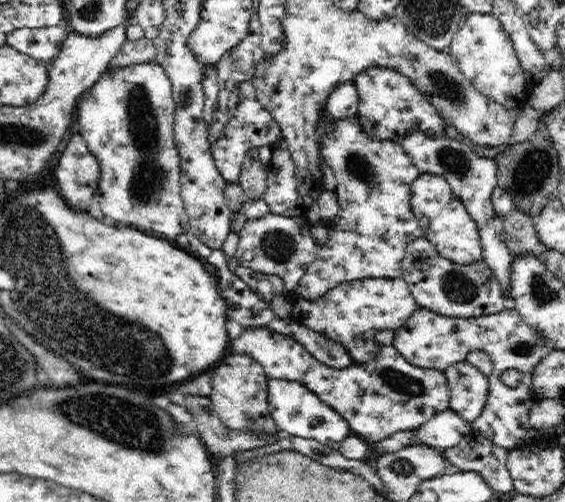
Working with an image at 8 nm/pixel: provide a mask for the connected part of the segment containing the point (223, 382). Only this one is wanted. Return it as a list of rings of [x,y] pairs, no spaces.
[[[232,354],[223,359],[213,372],[212,391],[208,396],[214,404],[215,412],[225,426],[233,430],[251,430],[275,434],[276,422],[268,405],[268,379],[264,368],[248,354]]]

